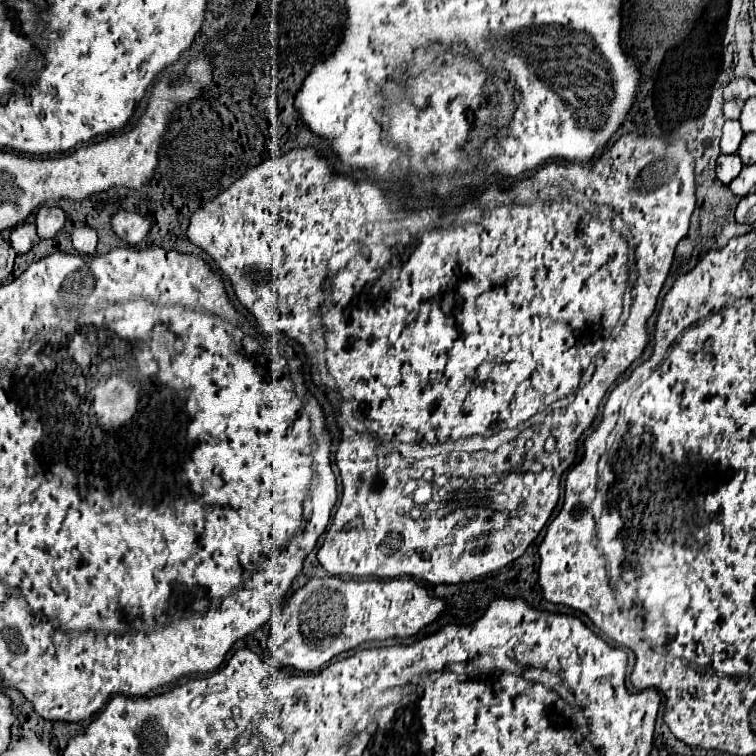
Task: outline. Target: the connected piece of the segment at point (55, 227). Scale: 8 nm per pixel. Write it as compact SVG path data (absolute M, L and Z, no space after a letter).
M43 205L37 211L35 225L37 225L37 235L41 239L51 239L65 225L65 213L59 207L47 207L47 205Z

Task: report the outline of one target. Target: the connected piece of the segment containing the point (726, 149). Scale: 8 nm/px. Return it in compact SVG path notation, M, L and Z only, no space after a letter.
M725 121L723 125L723 137L721 137L721 153L735 153L739 149L739 143L743 139L743 131L739 121Z

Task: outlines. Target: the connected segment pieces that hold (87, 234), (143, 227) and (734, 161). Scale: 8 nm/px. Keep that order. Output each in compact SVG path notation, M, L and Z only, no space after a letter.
M79 227L71 233L71 243L79 253L85 255L95 255L95 245L97 245L97 233L91 227Z
M119 211L117 215L113 215L111 223L113 223L113 231L117 233L117 237L131 245L143 241L151 229L151 223L145 217L137 213L129 213L129 211Z
M719 155L717 159L717 177L721 183L729 185L741 171L741 159L739 155Z

